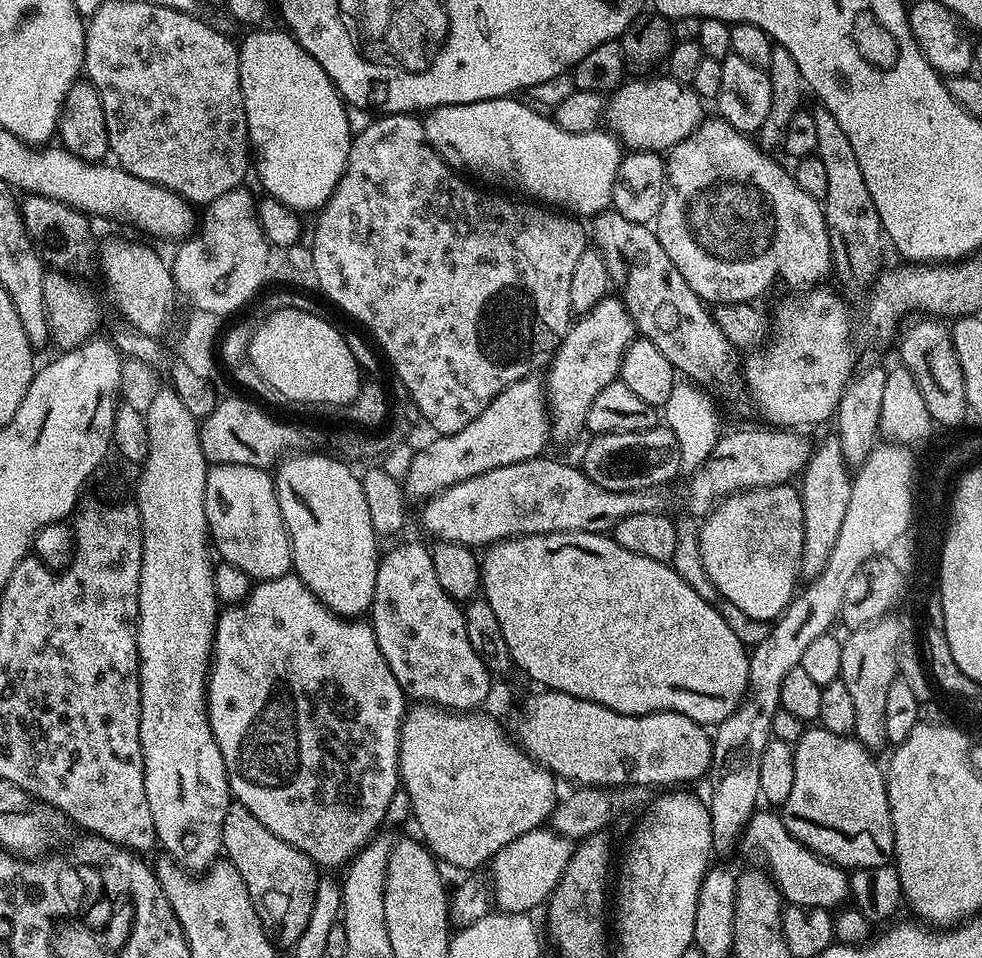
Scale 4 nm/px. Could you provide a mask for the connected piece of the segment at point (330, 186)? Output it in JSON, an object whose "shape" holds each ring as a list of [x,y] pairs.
{"shape":[[[261,27],[252,30],[244,41],[239,41],[240,85],[248,123],[248,139],[254,153],[254,172],[260,175],[260,184],[267,195],[285,204],[297,214],[319,213],[334,194],[348,165],[354,133],[348,121],[348,108],[336,83],[318,66],[291,32]]]}

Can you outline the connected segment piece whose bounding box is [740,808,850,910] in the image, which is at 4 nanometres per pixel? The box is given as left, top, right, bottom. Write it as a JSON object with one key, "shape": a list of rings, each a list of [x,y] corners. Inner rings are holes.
{"shape":[[[760,808],[752,813],[741,832],[740,846],[748,852],[757,851],[767,871],[779,889],[781,897],[791,905],[833,909],[833,904],[850,894],[850,878],[839,865],[827,861],[809,850],[791,835],[779,813]]]}

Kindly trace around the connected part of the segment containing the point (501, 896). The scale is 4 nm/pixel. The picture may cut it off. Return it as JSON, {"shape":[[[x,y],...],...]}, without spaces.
{"shape":[[[541,826],[533,832],[514,838],[505,848],[498,850],[490,861],[490,892],[495,907],[502,912],[525,914],[531,913],[531,908],[536,908],[539,904],[541,907],[558,886],[572,857],[573,847],[574,841],[570,838]]]}

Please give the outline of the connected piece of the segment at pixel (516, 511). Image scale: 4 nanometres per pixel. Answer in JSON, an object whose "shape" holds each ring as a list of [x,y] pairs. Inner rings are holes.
{"shape":[[[554,458],[551,464],[532,464],[514,462],[510,466],[498,466],[478,474],[480,480],[470,478],[472,484],[464,481],[449,486],[452,492],[444,500],[436,500],[428,510],[428,524],[423,531],[434,534],[433,537],[447,540],[456,536],[453,542],[465,544],[467,540],[480,540],[484,546],[491,546],[497,541],[507,540],[504,532],[513,536],[533,536],[543,532],[599,532],[607,533],[615,529],[624,512],[642,514],[640,508],[647,512],[657,511],[652,506],[652,496],[608,496],[608,489],[600,492],[602,486],[592,488],[588,484],[590,477],[585,472],[576,476],[576,471],[568,472],[571,463]]]}

